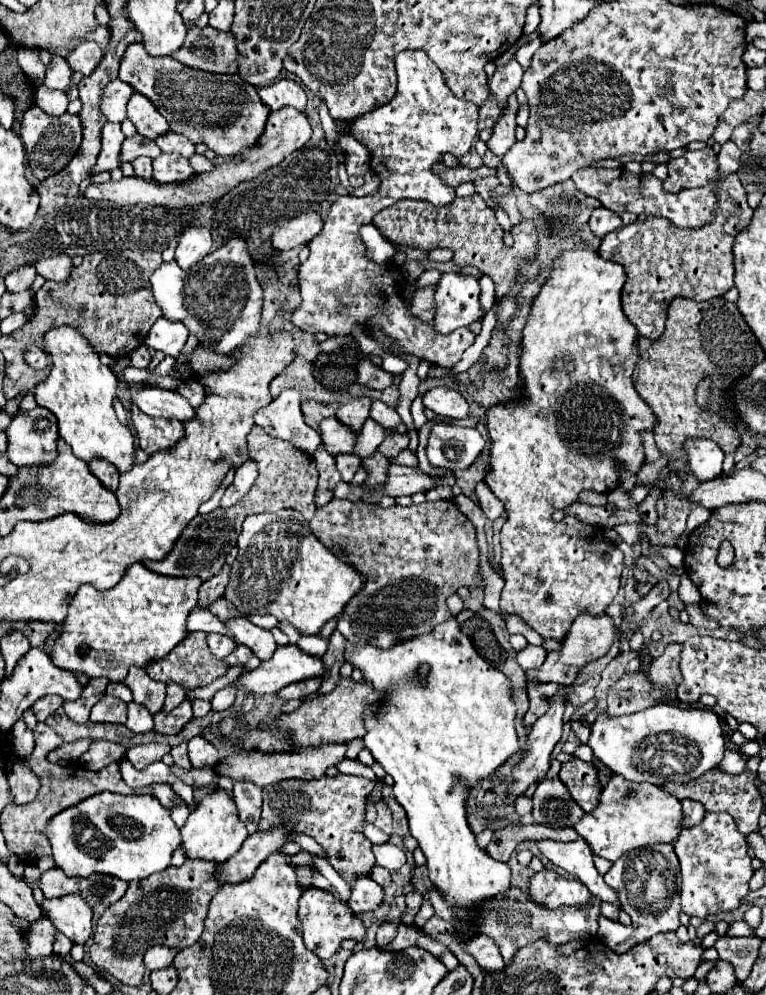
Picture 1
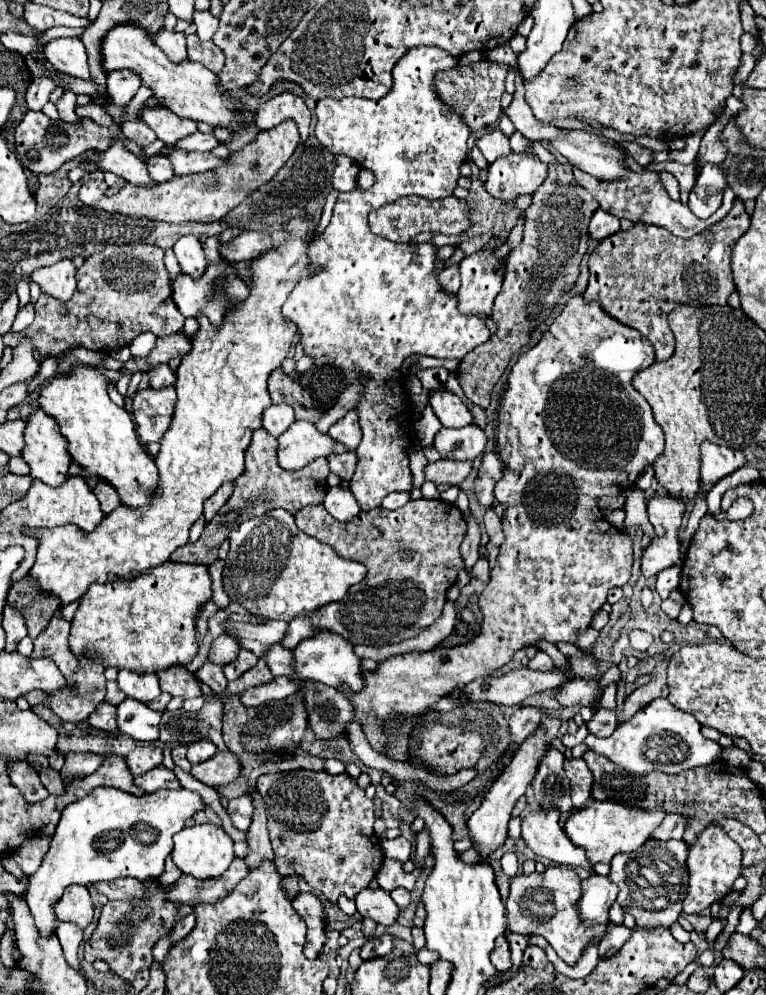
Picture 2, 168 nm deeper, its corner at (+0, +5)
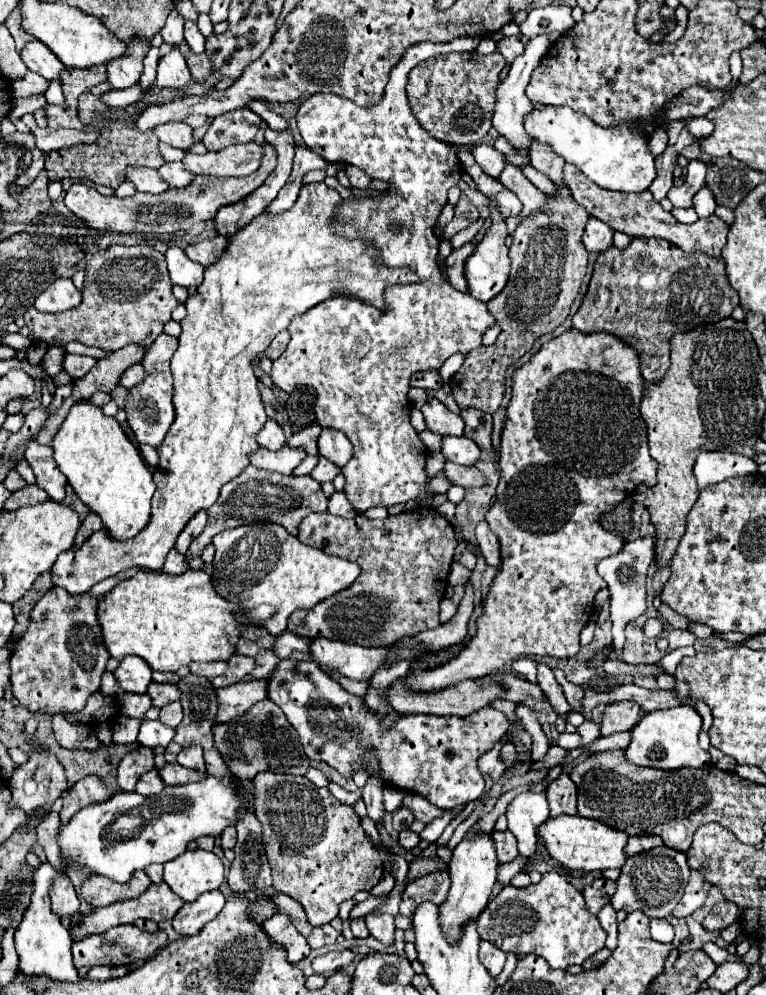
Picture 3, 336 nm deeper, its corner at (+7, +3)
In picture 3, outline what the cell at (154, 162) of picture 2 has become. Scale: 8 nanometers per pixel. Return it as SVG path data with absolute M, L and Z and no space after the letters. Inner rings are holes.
M163 163L157 171L169 183L169 187L183 187L183 185L189 185L193 179L193 175L185 171L181 163Z

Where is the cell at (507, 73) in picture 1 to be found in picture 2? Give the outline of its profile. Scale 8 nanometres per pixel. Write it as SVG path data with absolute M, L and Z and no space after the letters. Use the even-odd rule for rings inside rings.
M482 59L470 67L462 67L462 69L452 67L446 71L436 71L434 91L442 103L446 103L450 109L454 109L462 117L462 121L468 125L470 133L474 133L480 129L494 127L498 123L498 119L502 117L500 97L504 93L506 73L508 73L508 69L502 69L488 59Z

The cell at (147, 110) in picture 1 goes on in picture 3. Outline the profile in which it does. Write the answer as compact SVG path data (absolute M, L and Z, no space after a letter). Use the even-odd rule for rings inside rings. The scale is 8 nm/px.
M165 123L165 125L157 125L155 135L159 137L159 141L165 141L171 147L179 147L183 151L187 151L193 145L193 129L187 123Z

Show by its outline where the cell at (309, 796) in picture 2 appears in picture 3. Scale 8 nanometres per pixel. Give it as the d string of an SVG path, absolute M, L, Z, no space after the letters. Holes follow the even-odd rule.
M259 773L253 779L255 785L255 815L263 825L263 843L265 853L271 865L273 875L273 887L279 893L287 893L289 897L297 899L305 911L307 919L313 927L319 927L323 923L329 923L337 911L339 905L345 899L351 899L361 889L373 889L377 881L383 877L383 863L377 855L373 843L365 835L361 827L361 819L357 817L355 809L351 805L345 805L337 801L327 787L315 787L307 777L295 777L285 773Z

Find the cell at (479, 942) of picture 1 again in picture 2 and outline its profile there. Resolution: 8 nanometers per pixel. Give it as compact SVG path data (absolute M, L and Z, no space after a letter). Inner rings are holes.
M500 935L496 939L496 949L492 951L492 963L498 971L508 971L512 967L512 961L510 961L510 947L508 947L508 941L504 935Z

